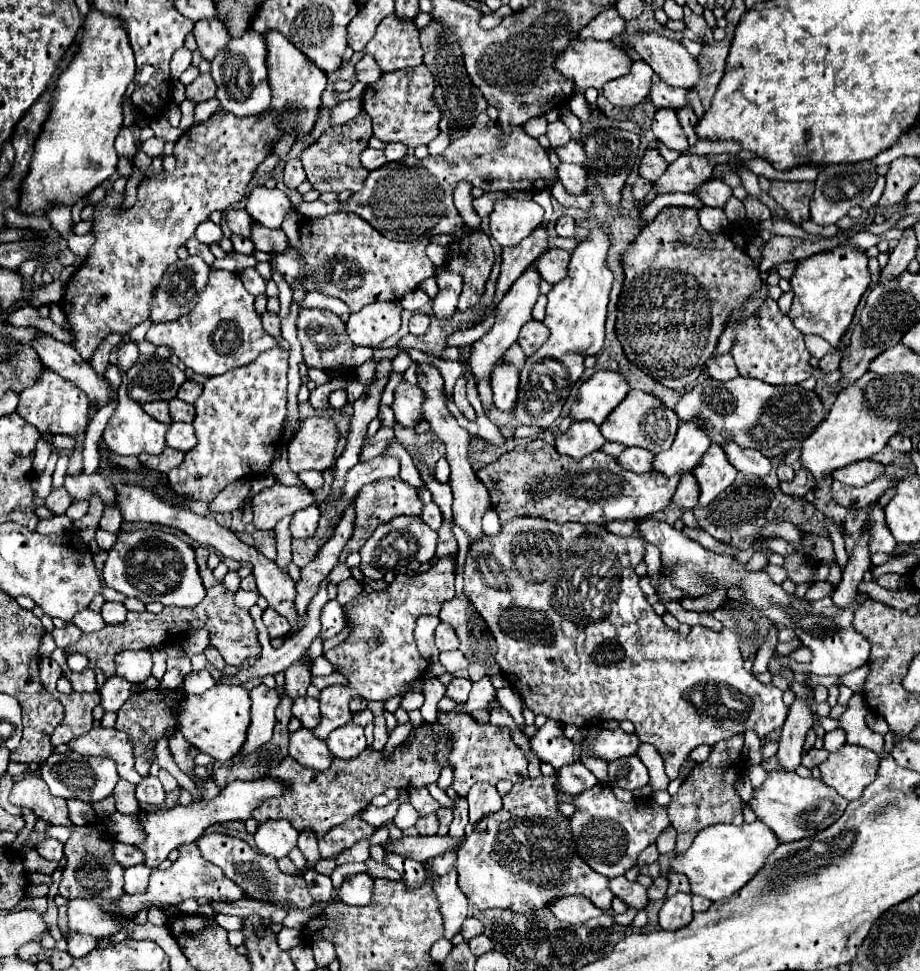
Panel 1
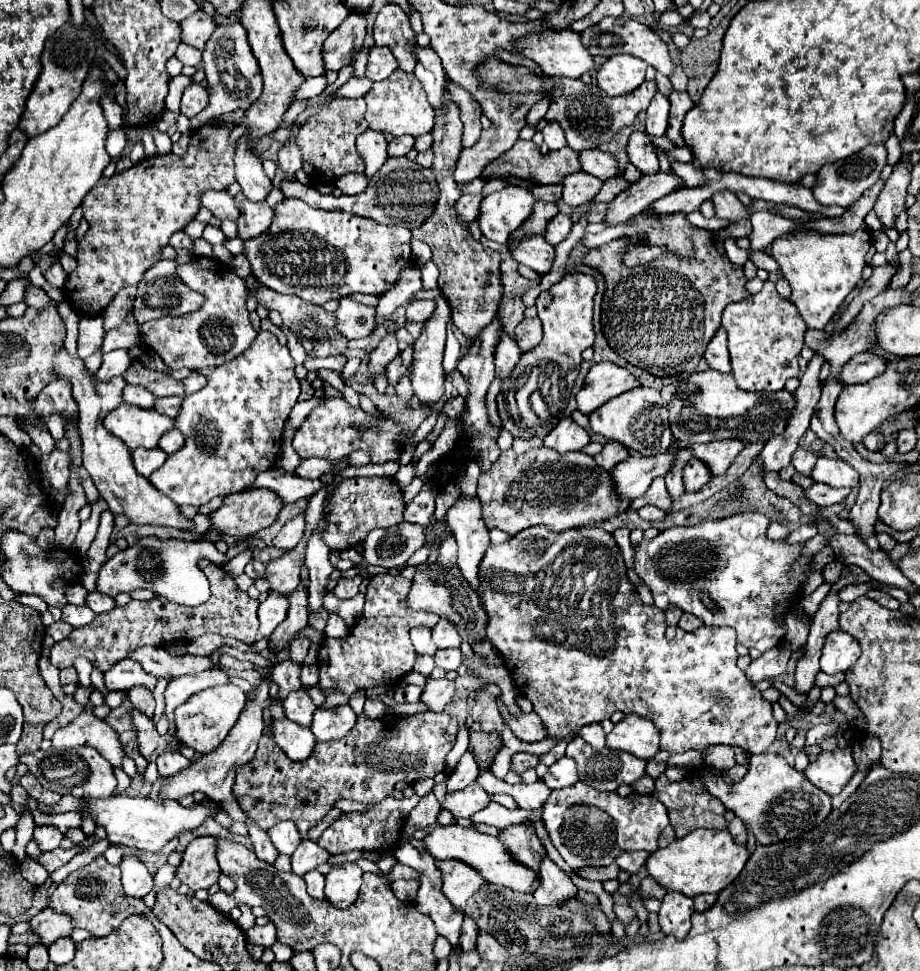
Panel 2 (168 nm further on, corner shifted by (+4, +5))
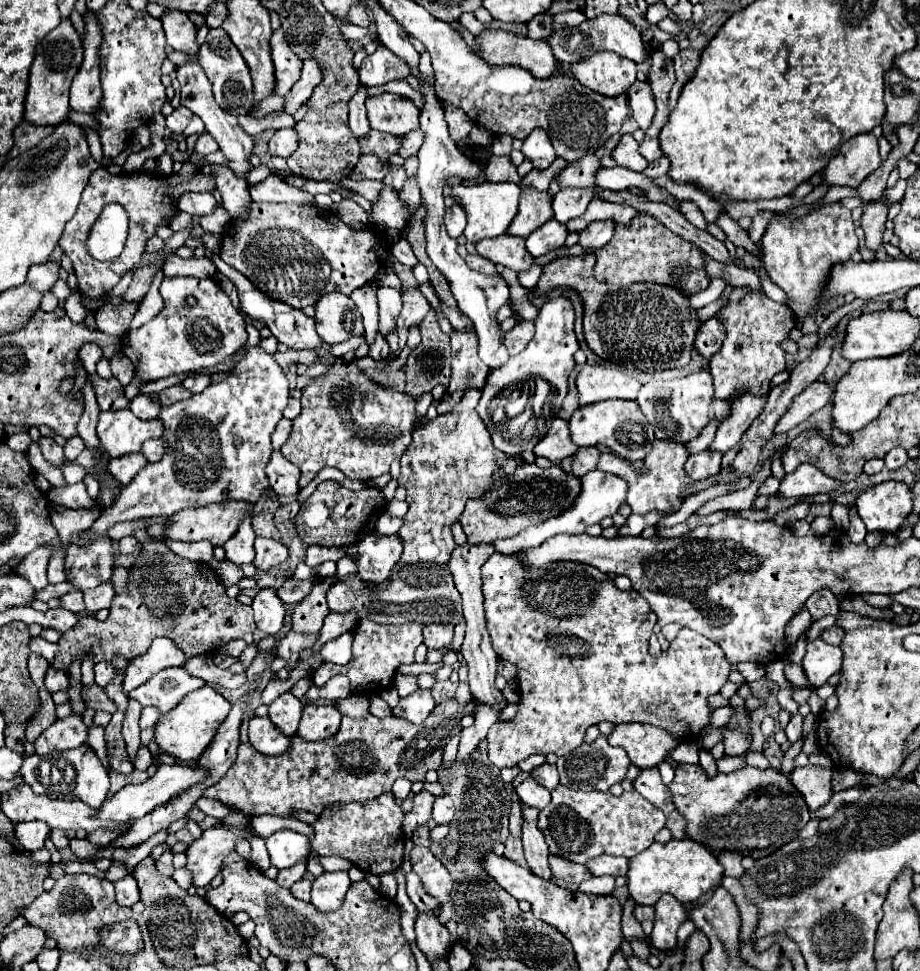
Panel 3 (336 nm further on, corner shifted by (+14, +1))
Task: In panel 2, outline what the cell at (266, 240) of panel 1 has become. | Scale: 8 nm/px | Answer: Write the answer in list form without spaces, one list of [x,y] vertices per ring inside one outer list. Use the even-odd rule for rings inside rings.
[[[238,192],[234,196],[236,200],[236,208],[240,210],[240,218],[238,218],[238,236],[242,240],[250,240],[256,238],[260,234],[264,234],[274,218],[274,210],[262,202],[260,206],[256,206],[254,202],[248,202],[248,198],[244,198],[242,192]]]

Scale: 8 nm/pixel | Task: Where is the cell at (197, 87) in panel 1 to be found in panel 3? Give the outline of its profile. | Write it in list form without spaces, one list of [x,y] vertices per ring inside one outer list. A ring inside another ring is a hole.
[[[178,106],[170,116],[166,116],[166,128],[168,128],[172,134],[182,134],[192,116],[194,116],[194,114],[192,114],[190,110],[186,110],[184,106]]]

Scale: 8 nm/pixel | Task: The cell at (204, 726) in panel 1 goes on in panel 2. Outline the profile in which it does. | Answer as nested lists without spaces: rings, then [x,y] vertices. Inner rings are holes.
[[[224,684],[224,686],[214,686],[208,688],[200,694],[194,694],[188,698],[188,702],[180,704],[174,710],[174,722],[176,722],[176,734],[184,746],[194,748],[200,754],[212,752],[216,746],[222,744],[222,740],[228,736],[232,726],[236,724],[242,708],[246,704],[246,694],[234,686],[234,684]]]

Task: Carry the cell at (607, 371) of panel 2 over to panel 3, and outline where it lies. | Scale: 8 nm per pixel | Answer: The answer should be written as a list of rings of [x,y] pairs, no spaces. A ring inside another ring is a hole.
[[[603,364],[584,365],[576,378],[580,406],[594,404],[608,398],[622,398],[622,400],[636,400],[638,390],[642,384],[628,376],[623,369],[604,366]]]

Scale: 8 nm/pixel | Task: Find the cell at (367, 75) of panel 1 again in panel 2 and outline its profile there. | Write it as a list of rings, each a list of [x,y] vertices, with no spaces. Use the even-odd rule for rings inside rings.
[[[372,46],[368,54],[368,64],[366,64],[366,76],[370,80],[384,80],[388,78],[394,70],[398,68],[396,60],[392,58],[392,52],[384,46]]]

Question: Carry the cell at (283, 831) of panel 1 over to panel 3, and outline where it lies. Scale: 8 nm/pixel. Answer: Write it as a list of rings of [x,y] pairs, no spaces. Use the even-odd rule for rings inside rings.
[[[280,830],[266,838],[266,848],[270,852],[272,866],[278,870],[290,868],[300,860],[306,860],[310,854],[310,840],[304,834],[294,830]]]

